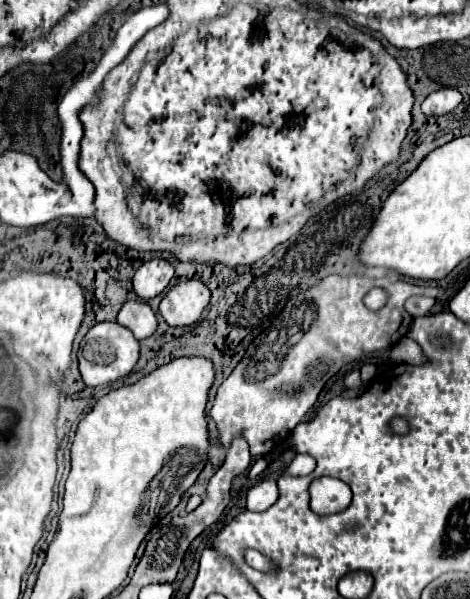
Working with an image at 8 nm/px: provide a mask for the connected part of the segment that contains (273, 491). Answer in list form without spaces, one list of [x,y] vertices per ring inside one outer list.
[[[264,479],[260,483],[256,483],[250,491],[248,491],[248,511],[264,511],[270,505],[274,505],[278,499],[278,487],[276,481]]]

